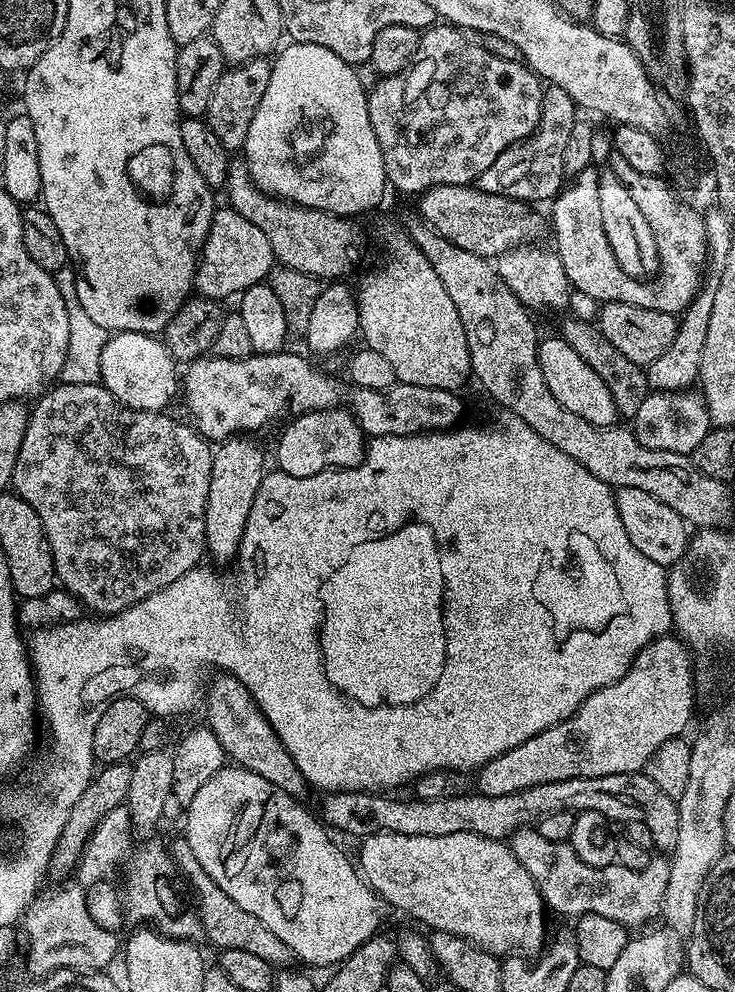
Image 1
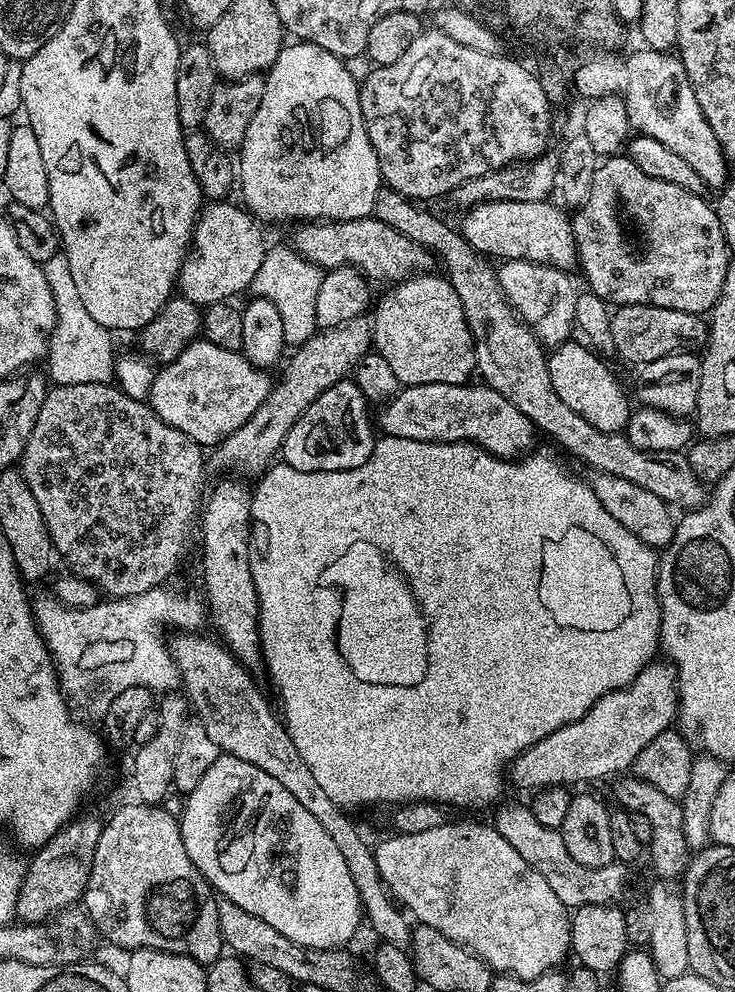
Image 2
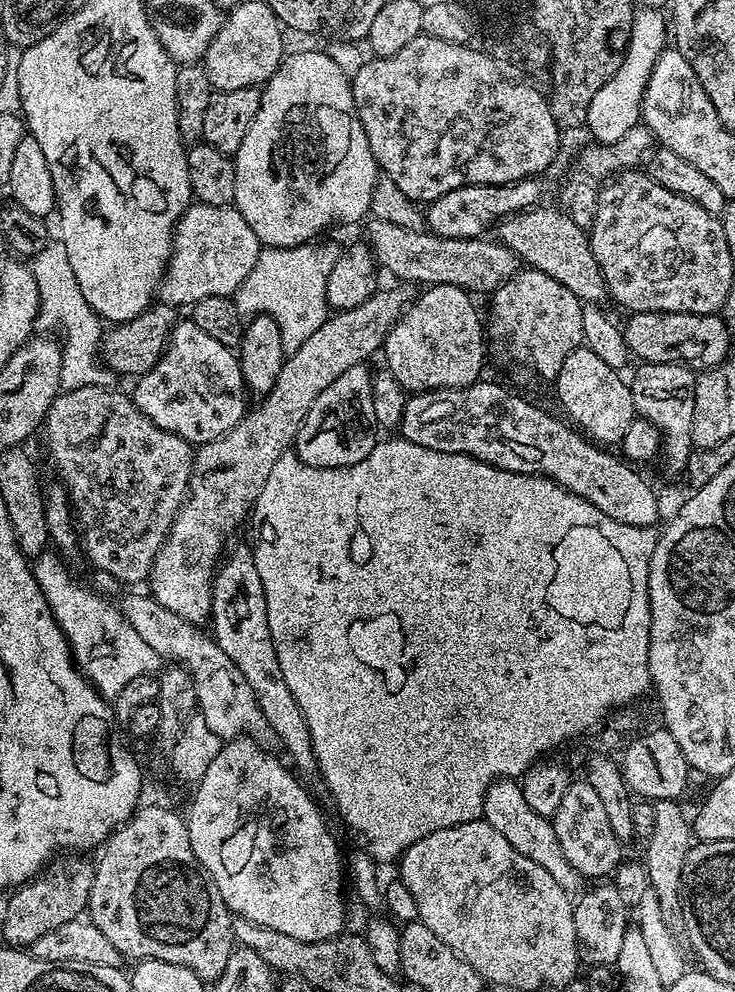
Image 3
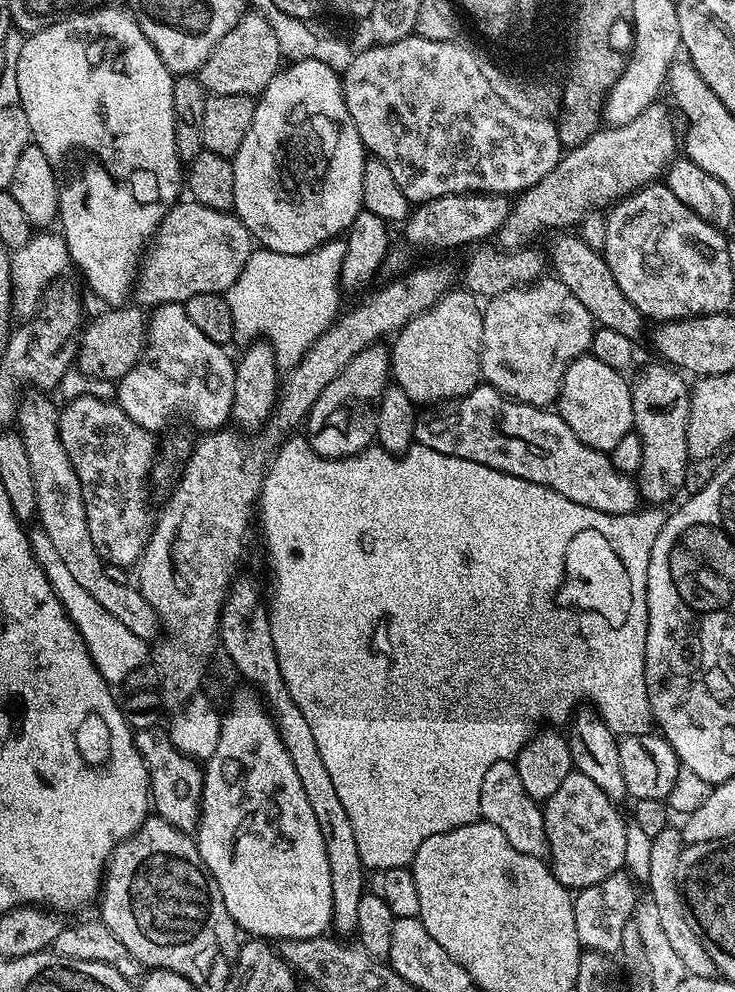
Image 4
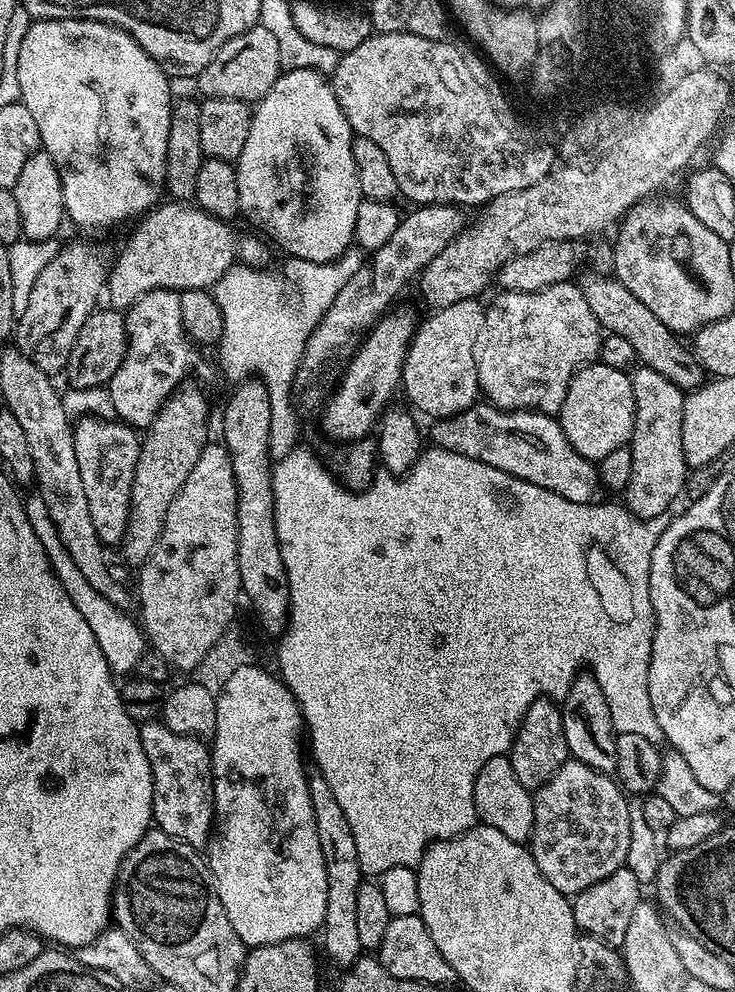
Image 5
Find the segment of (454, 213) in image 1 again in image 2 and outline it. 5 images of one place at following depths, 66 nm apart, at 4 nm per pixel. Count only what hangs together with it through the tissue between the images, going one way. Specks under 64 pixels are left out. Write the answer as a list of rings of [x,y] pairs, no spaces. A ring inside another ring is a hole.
[[[551,199],[538,202],[495,200],[473,204],[463,213],[458,231],[473,250],[497,261],[529,260],[566,273],[577,267],[576,243],[572,233],[572,216],[564,213]]]

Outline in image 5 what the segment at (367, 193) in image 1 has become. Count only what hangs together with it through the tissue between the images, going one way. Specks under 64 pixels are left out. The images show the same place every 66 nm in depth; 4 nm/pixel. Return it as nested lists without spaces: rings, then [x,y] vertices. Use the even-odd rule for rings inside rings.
[[[314,70],[285,71],[276,79],[272,89],[255,105],[250,122],[250,135],[246,137],[246,146],[242,146],[242,154],[234,162],[238,174],[238,198],[243,219],[246,218],[254,227],[261,228],[256,230],[263,233],[265,237],[272,236],[271,243],[273,245],[276,243],[282,251],[288,252],[284,254],[289,257],[306,262],[330,262],[339,258],[346,249],[353,247],[354,218],[358,218],[358,206],[362,199],[358,186],[358,170],[354,166],[353,139],[353,130],[346,122],[346,114],[342,114],[342,106],[338,106],[338,98],[334,98],[329,77],[325,73]]]

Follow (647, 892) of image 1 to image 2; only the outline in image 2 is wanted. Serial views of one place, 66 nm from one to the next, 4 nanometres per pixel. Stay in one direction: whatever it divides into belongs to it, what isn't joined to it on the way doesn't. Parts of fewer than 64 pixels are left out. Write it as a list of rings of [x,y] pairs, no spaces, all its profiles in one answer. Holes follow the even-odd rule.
[[[508,804],[505,808],[500,808],[496,812],[494,826],[542,878],[550,885],[550,890],[558,897],[558,902],[562,902],[565,908],[575,910],[582,906],[591,904],[616,904],[624,896],[624,883],[627,882],[628,876],[625,865],[619,862],[613,862],[604,865],[601,868],[591,868],[582,866],[570,854],[566,848],[566,842],[563,841],[563,834],[560,830],[550,826],[542,826],[538,818],[534,818],[531,807],[520,804]]]

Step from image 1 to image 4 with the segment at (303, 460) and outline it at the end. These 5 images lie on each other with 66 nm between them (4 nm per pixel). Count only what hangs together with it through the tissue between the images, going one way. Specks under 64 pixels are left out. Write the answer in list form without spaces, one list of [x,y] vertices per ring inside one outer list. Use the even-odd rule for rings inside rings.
[[[377,342],[350,358],[338,378],[322,390],[306,417],[306,442],[318,455],[327,460],[344,460],[347,456],[356,456],[375,441],[378,402],[382,402],[382,394],[388,389],[391,370],[389,349]]]

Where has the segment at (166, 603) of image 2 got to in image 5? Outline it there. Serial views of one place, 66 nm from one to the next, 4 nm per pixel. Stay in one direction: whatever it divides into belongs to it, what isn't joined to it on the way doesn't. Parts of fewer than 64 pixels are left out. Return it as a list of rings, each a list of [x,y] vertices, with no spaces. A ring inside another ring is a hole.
[[[32,494],[32,497],[27,497],[24,513],[28,515],[30,526],[34,526],[34,534],[38,534],[38,542],[42,542],[42,546],[46,550],[48,567],[54,570],[58,582],[62,582],[66,594],[70,594],[70,602],[74,602],[74,606],[78,606],[78,614],[82,614],[82,618],[86,618],[86,626],[90,626],[90,630],[94,630],[94,638],[98,638],[98,647],[102,650],[102,658],[106,658],[113,673],[131,673],[136,667],[140,653],[146,648],[145,641],[142,639],[141,625],[135,619],[132,621],[127,616],[129,614],[127,611],[106,602],[106,598],[102,598],[102,594],[98,594],[98,590],[94,590],[94,586],[90,586],[90,582],[86,582],[86,578],[82,578],[82,570],[78,570],[78,566],[74,566],[70,554],[66,554],[66,546],[62,546],[62,538],[58,538],[58,530],[40,495]]]

